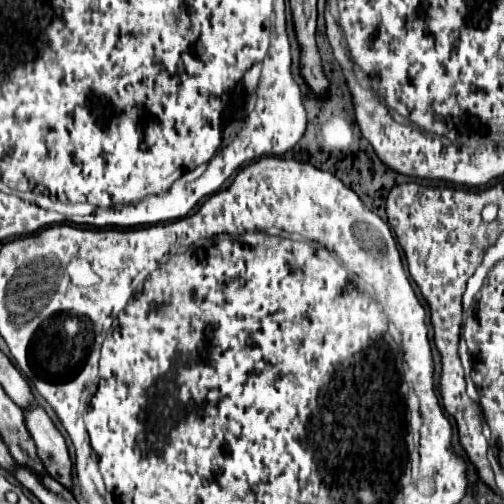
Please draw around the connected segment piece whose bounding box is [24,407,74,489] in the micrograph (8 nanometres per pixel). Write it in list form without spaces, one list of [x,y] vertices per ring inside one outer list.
[[[42,407],[26,409],[24,417],[26,427],[38,447],[38,455],[46,465],[46,471],[66,489],[72,489],[72,459],[62,433],[54,427]]]

